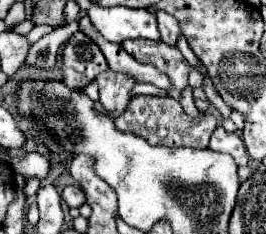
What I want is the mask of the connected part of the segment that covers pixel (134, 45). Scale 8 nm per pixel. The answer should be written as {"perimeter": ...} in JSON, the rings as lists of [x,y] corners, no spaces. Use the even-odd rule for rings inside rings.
{"perimeter":[[[123,41],[123,49],[139,63],[151,63],[173,81],[173,89],[183,90],[188,86],[192,67],[179,53],[177,47],[169,47],[163,41]]]}

